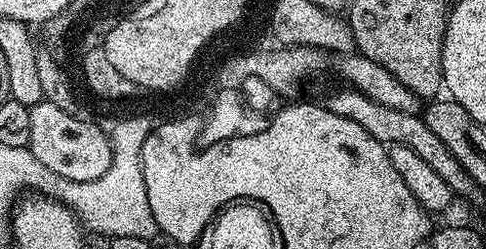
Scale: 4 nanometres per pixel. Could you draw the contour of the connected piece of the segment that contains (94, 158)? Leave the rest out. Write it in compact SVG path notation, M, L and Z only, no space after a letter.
M45 100L30 107L30 124L28 149L44 168L56 172L56 176L64 176L64 180L83 182L96 180L96 176L104 176L112 164L112 148L109 133L101 130L94 122L85 122L77 118L77 113L60 108Z

